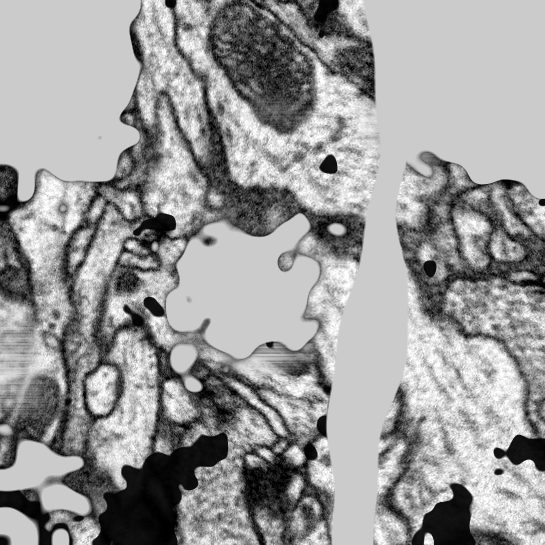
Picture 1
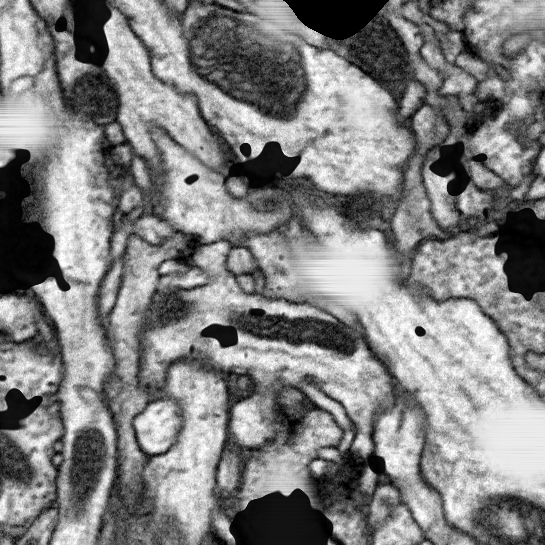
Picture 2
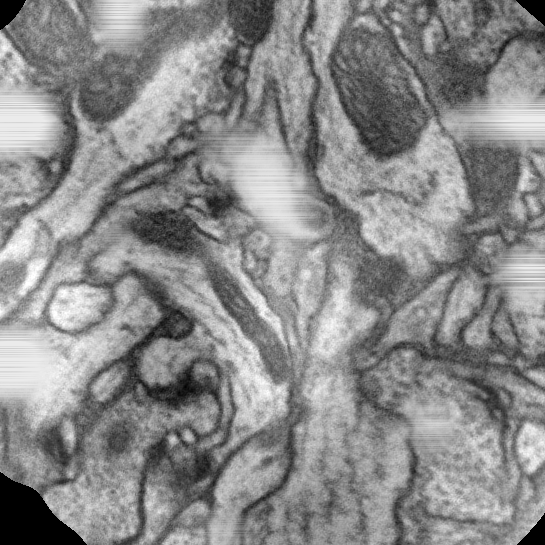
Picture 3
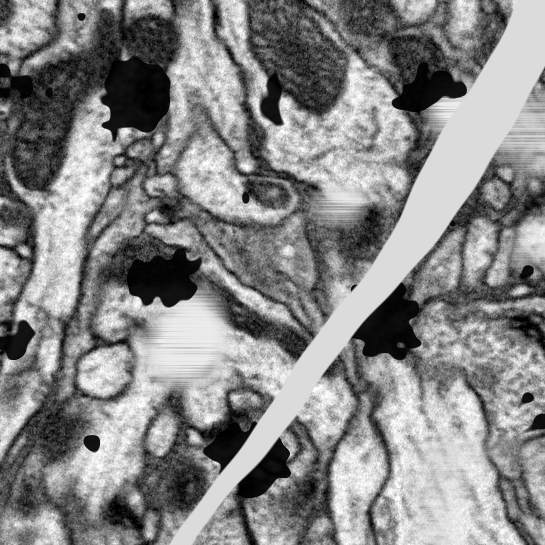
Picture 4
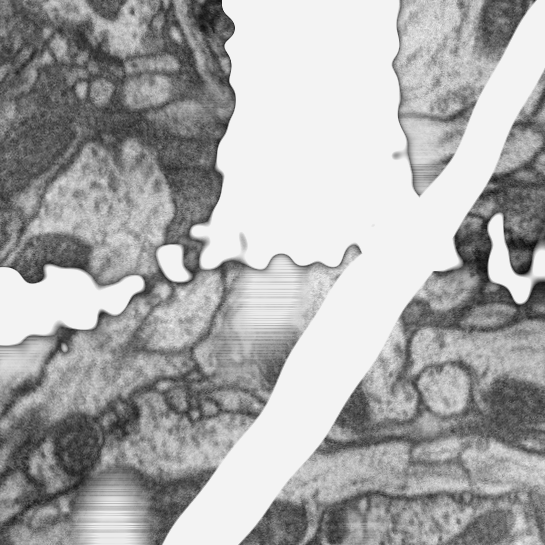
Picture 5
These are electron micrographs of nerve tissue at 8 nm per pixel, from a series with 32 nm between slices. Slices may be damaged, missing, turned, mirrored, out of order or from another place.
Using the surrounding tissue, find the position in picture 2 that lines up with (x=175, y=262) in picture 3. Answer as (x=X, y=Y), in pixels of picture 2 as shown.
(x=193, y=331)

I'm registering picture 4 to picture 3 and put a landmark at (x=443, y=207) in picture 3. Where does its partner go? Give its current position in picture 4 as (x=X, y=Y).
(x=392, y=142)

